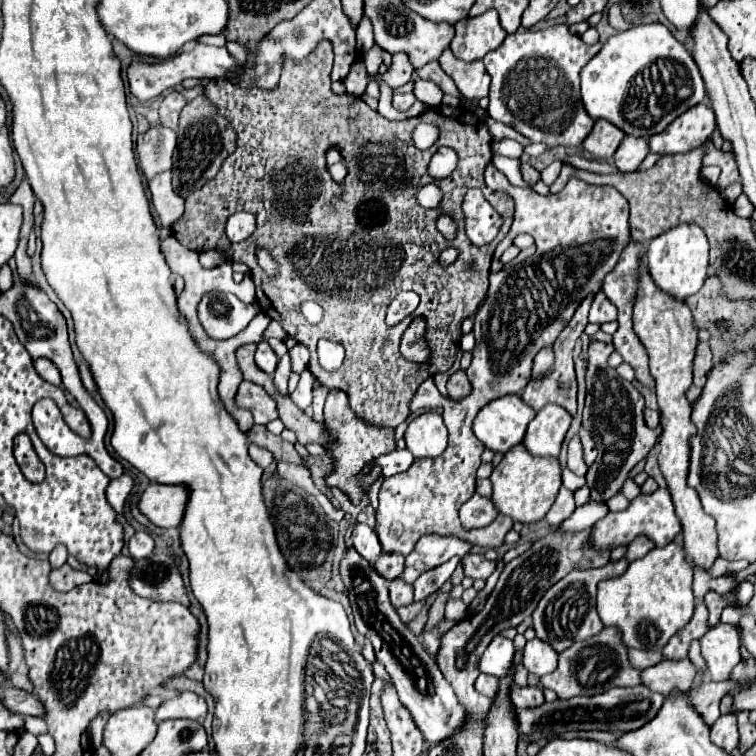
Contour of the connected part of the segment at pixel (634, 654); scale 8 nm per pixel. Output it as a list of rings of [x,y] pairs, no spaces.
[[[630,649],[630,663],[636,669],[646,669],[656,663],[664,661],[664,655],[660,651],[640,651],[640,649]]]

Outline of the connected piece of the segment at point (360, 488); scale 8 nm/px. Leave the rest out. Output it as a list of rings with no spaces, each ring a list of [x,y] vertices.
[[[331,390],[326,398],[324,404],[324,423],[326,423],[326,427],[328,427],[328,431],[330,431],[332,439],[334,439],[330,445],[326,445],[326,451],[328,451],[328,455],[334,461],[334,469],[332,469],[332,473],[328,473],[324,477],[324,481],[326,481],[326,485],[330,489],[338,487],[340,491],[344,491],[348,495],[350,503],[360,505],[362,495],[380,477],[382,469],[378,469],[378,465],[372,465],[372,469],[362,479],[356,479],[356,475],[366,465],[374,463],[380,455],[386,455],[386,453],[396,449],[394,429],[390,429],[390,427],[376,427],[376,425],[370,425],[370,423],[358,419],[354,415],[354,411],[350,409],[350,405],[348,405],[346,393],[340,390]]]

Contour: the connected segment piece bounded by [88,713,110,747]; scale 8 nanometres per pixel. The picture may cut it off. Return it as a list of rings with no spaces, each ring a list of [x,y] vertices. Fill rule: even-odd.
[[[106,713],[106,715],[96,715],[96,717],[92,719],[90,727],[88,727],[90,741],[92,741],[94,747],[100,747],[100,745],[102,745],[102,731],[104,731],[104,725],[106,725],[108,717],[110,717],[110,713]]]

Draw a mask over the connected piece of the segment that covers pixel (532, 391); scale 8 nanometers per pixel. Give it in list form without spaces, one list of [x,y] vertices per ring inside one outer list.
[[[588,297],[588,299],[582,301],[582,305],[576,309],[572,321],[564,327],[564,331],[562,331],[560,337],[556,339],[556,343],[554,343],[556,363],[554,363],[552,371],[546,373],[546,375],[542,375],[542,377],[538,377],[538,379],[532,379],[532,381],[526,385],[524,393],[520,395],[520,397],[524,399],[524,403],[528,403],[530,407],[534,407],[536,411],[538,411],[540,407],[544,407],[546,403],[556,403],[556,405],[564,407],[570,415],[576,415],[576,375],[574,375],[572,349],[574,349],[576,339],[582,335],[584,327],[588,325],[588,309],[590,309],[590,303],[592,303],[592,297]]]

